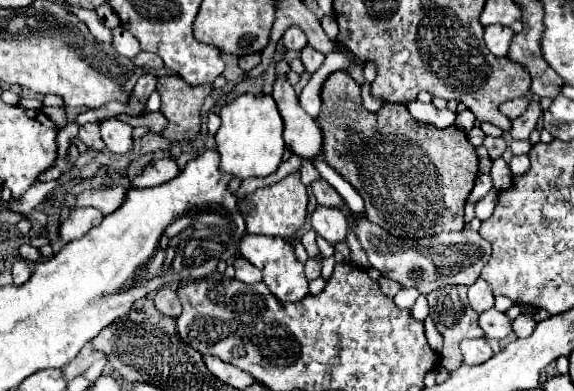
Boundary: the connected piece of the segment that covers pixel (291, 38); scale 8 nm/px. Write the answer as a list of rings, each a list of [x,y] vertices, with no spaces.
[[[289,26],[283,34],[283,46],[287,50],[301,50],[307,46],[307,36],[299,26]]]

